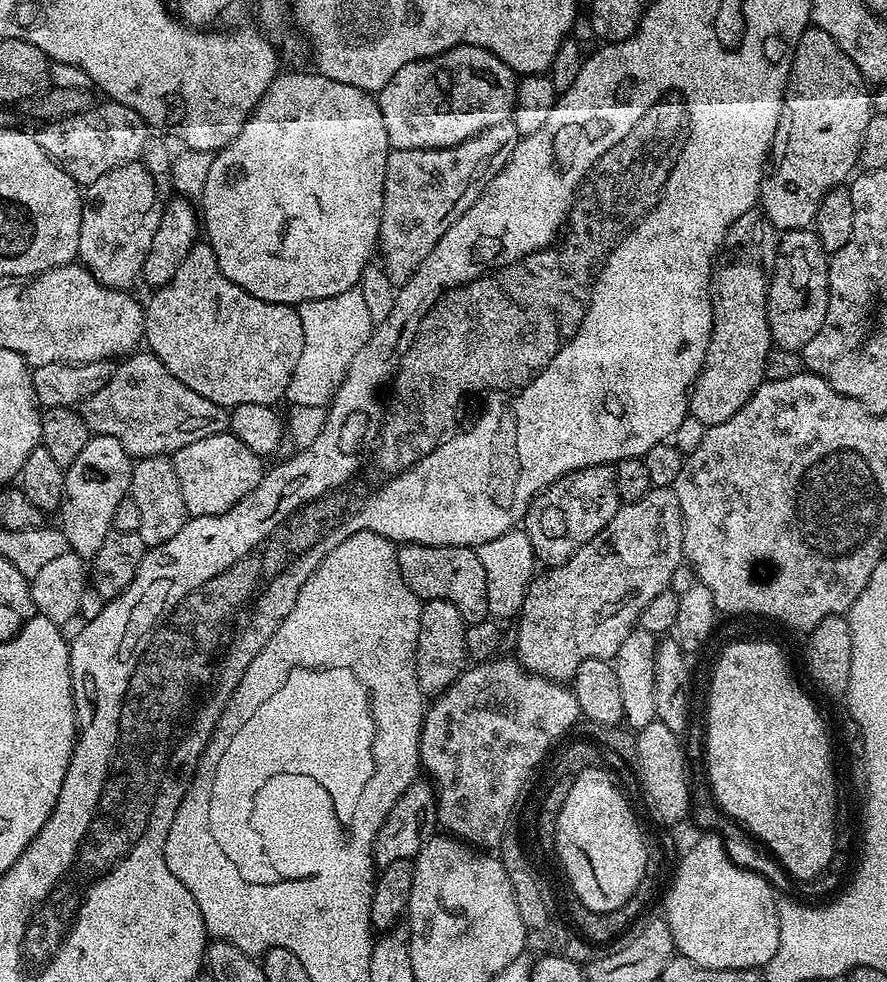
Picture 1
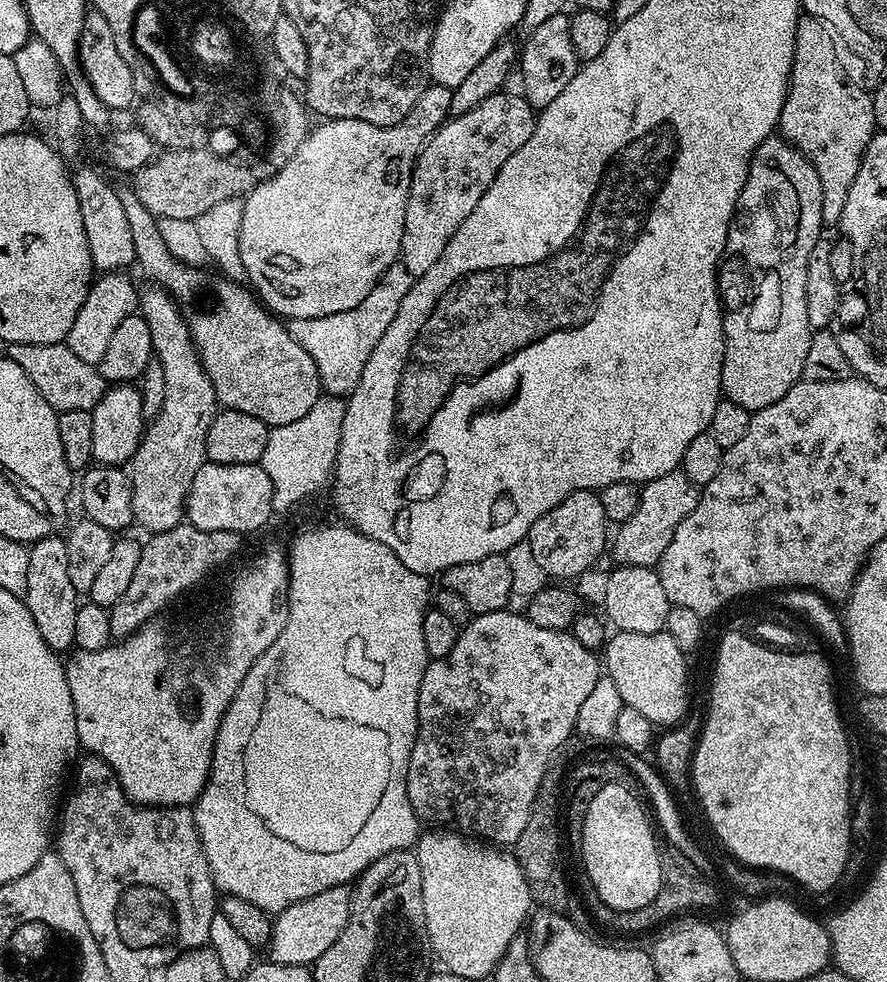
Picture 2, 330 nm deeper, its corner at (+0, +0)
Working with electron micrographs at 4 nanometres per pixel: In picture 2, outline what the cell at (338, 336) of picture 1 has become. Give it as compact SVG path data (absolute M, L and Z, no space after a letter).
M402 262L392 264L378 278L374 290L354 306L354 310L342 310L338 314L326 314L326 318L298 318L288 320L287 325L294 342L314 358L314 366L318 370L321 389L327 395L347 398L358 386L358 378L362 378L362 369L366 367L366 358L374 354L374 346L378 346L378 338L386 334L390 322L394 322L394 314L398 314L398 306L402 306L402 298L410 294L413 276Z

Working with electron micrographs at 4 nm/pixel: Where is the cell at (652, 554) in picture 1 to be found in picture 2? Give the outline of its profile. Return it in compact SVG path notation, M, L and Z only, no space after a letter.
M683 470L648 481L640 488L638 510L634 510L634 515L615 529L610 552L617 556L620 564L643 568L659 565L666 546L670 546L670 538L674 538L674 530L678 530L682 518L686 518L699 501L700 488L688 480Z

